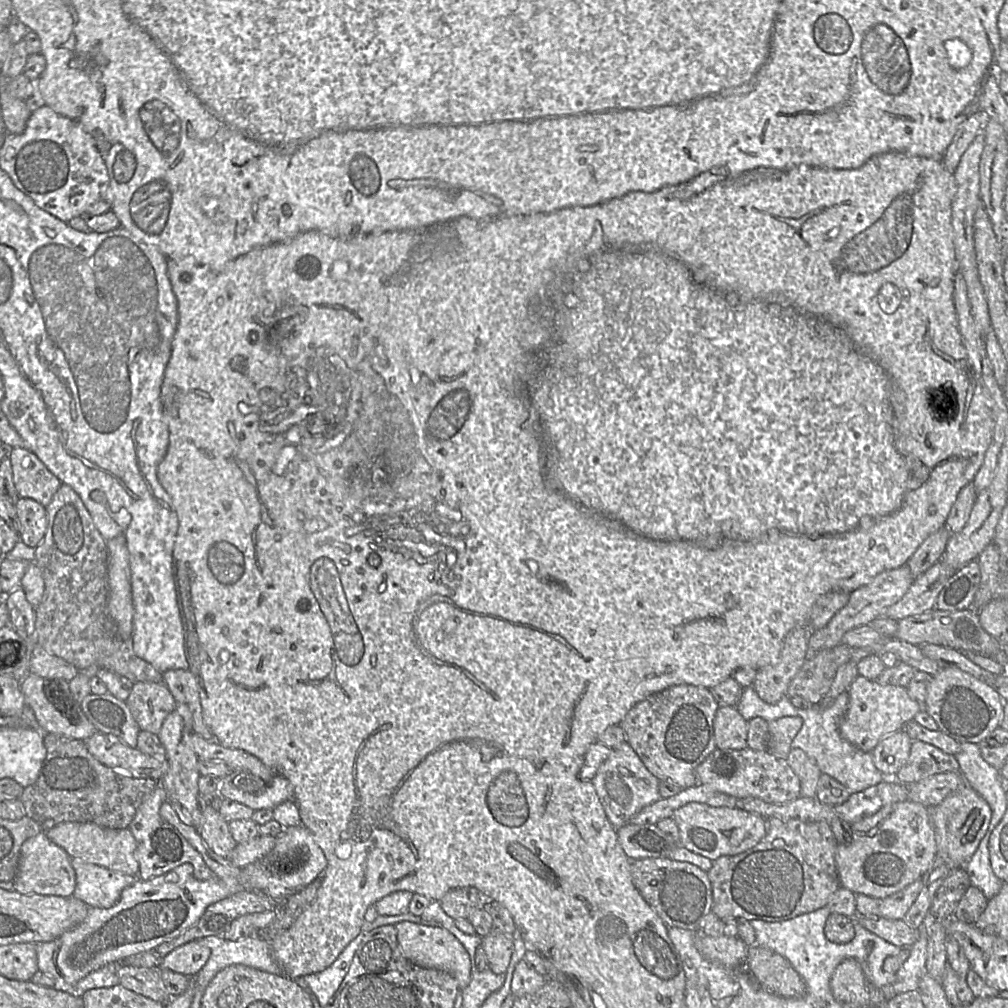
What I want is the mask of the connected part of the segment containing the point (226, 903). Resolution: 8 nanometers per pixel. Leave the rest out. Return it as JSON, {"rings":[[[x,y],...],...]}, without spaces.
{"rings":[[[239,891],[210,904],[200,919],[179,936],[158,945],[153,951],[164,957],[170,951],[189,941],[208,937],[223,937],[232,921],[246,914],[270,911],[276,903],[268,895],[258,891]]]}

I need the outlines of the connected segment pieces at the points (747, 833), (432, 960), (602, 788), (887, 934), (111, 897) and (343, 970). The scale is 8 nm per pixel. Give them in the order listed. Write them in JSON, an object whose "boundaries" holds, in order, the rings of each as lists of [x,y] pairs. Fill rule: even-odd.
{"boundaries":[[[[698,802],[680,807],[674,811],[672,817],[679,829],[678,844],[712,861],[753,848],[767,832],[767,820],[760,815],[740,809],[712,807]]],[[[409,921],[396,925],[399,948],[406,959],[423,968],[446,971],[458,982],[460,989],[467,987],[472,978],[470,957],[464,946],[447,929],[437,926],[427,926]]],[[[624,742],[612,752],[598,768],[592,784],[612,826],[618,830],[644,807],[661,799],[660,780],[643,764],[629,743]]],[[[855,915],[868,931],[900,947],[911,947],[918,939],[918,929],[910,927],[903,919],[893,920],[873,916]]],[[[72,858],[71,865],[76,875],[72,896],[89,907],[112,907],[119,900],[122,891],[138,879],[138,876],[86,863],[79,858]]],[[[360,932],[340,953],[337,959],[321,972],[303,977],[307,986],[317,997],[321,1007],[325,1007],[335,994],[347,974],[353,956],[367,932]]]]}

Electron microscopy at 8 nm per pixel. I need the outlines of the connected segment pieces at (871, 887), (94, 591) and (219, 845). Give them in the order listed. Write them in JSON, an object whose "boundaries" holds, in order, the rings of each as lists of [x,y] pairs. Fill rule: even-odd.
{"boundaries":[[[[910,800],[889,804],[851,825],[851,842],[838,844],[835,864],[840,886],[854,894],[885,898],[929,870],[937,855],[929,808]]],[[[61,484],[51,502],[46,507],[47,513],[47,529],[45,536],[41,543],[35,548],[34,562],[40,568],[44,579],[44,594],[41,602],[35,608],[35,630],[36,641],[40,644],[48,653],[51,653],[57,657],[74,665],[79,671],[86,670],[92,666],[97,666],[102,669],[110,670],[120,676],[123,676],[133,683],[136,682],[161,682],[162,673],[156,670],[150,663],[146,662],[142,658],[138,657],[132,648],[130,641],[123,641],[116,635],[116,628],[111,620],[107,609],[107,597],[108,597],[108,583],[107,583],[107,541],[102,537],[96,528],[91,515],[83,504],[79,495],[68,485]]],[[[208,804],[202,813],[199,833],[204,843],[221,857],[230,858],[237,845],[230,833],[229,823]]]]}

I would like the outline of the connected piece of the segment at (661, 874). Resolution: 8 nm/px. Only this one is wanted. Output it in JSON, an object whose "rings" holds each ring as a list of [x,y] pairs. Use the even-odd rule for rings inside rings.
{"rings":[[[669,858],[631,860],[630,871],[634,886],[668,928],[676,927],[689,931],[699,931],[701,922],[711,912],[712,908],[712,887],[705,871],[689,862]]]}

